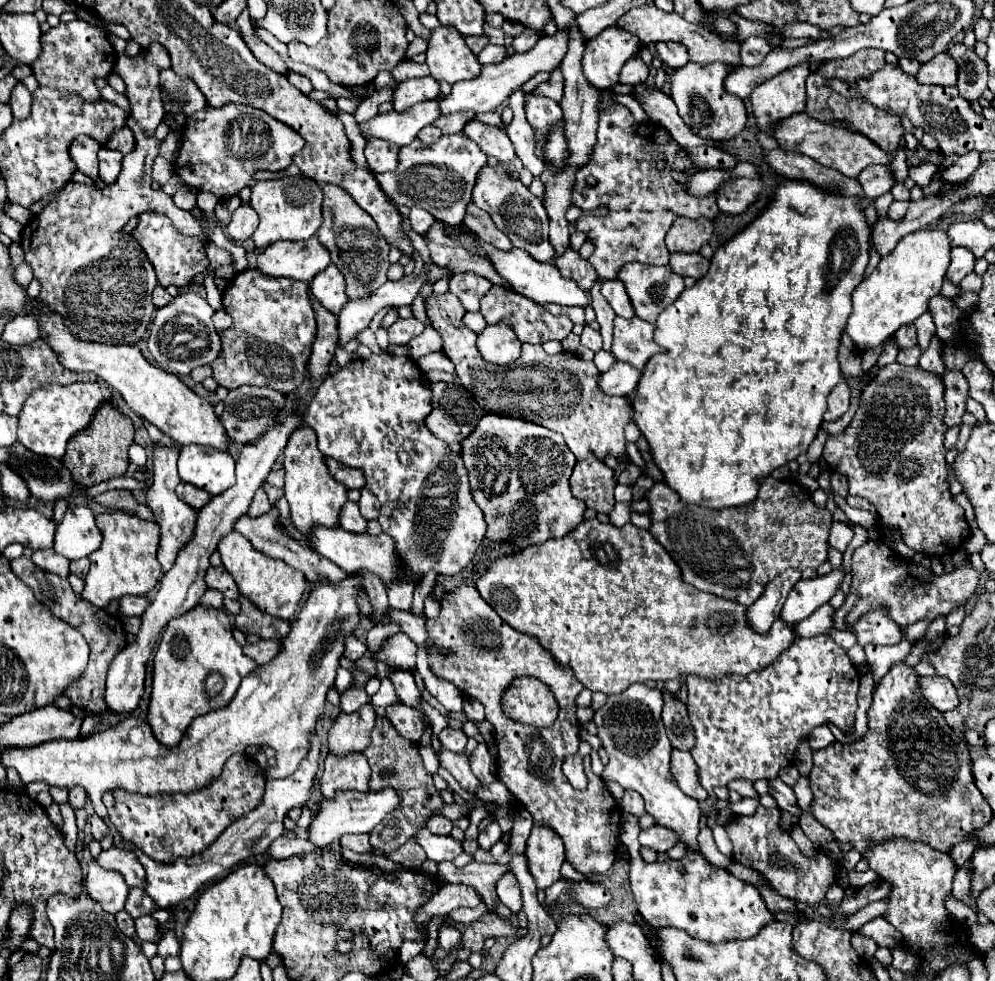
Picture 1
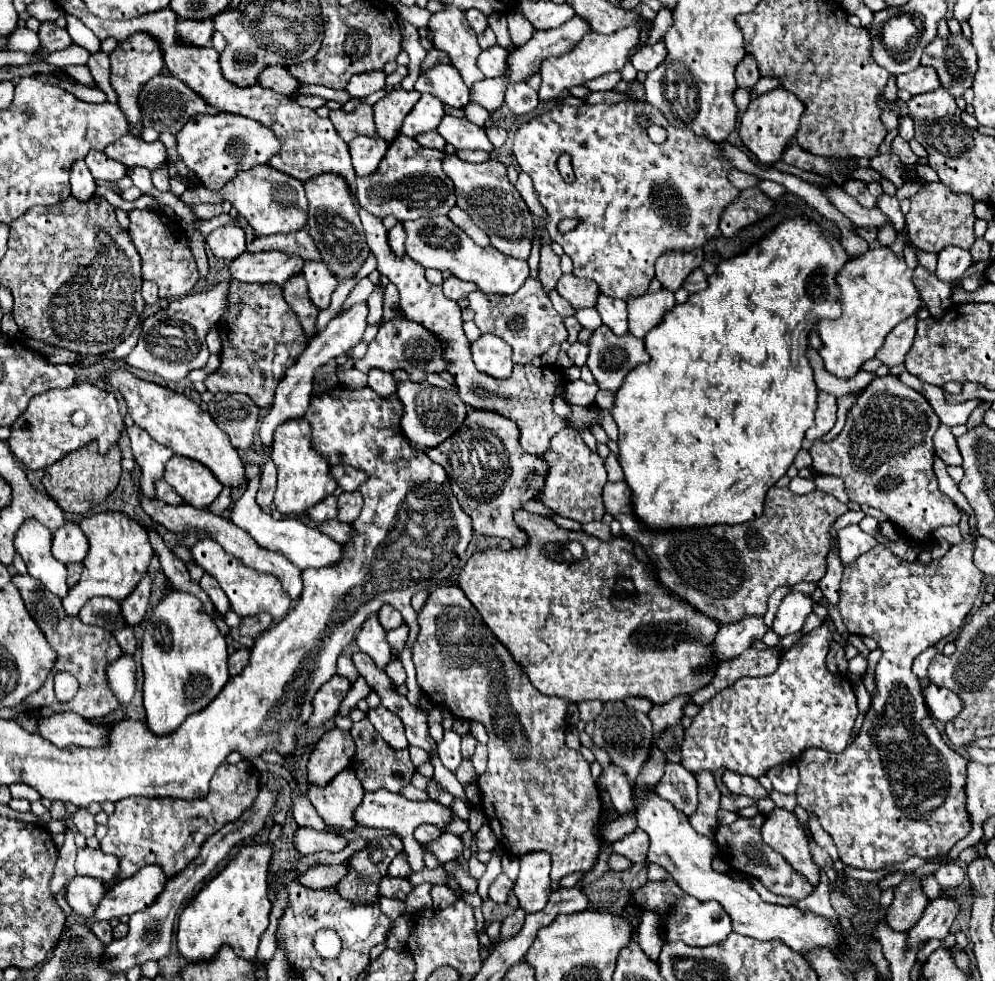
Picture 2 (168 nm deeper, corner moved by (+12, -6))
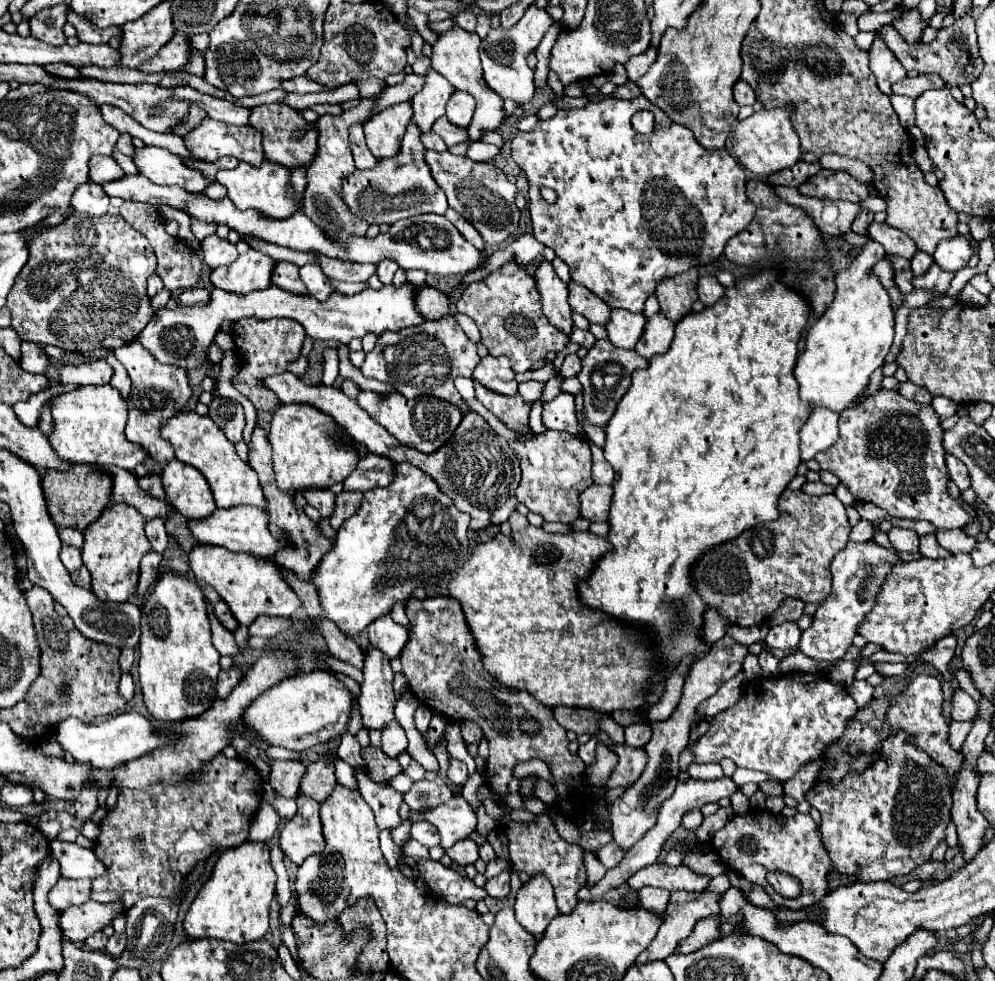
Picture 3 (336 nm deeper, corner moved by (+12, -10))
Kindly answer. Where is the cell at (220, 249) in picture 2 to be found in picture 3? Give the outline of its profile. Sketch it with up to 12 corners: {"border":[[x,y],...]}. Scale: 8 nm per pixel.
{"border":[[216,234],[202,240],[204,262],[210,268],[238,258],[236,246]]}

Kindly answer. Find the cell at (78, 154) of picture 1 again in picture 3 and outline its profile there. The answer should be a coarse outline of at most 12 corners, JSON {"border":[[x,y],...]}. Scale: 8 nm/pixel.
{"border":[[88,180],[72,194],[76,212],[102,216],[110,198]]}

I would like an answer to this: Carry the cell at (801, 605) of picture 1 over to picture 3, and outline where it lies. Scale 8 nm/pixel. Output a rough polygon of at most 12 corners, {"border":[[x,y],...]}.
{"border":[[798,622],[772,626],[766,646],[778,650],[794,648],[802,630]]}

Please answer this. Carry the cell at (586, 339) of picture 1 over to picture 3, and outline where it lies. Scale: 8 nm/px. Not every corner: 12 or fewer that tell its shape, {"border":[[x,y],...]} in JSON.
{"border":[[576,354],[564,358],[560,376],[576,376],[582,366]]}

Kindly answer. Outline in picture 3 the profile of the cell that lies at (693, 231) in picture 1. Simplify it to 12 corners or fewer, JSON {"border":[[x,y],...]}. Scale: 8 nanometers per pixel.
{"border":[[698,268],[656,286],[660,310],[678,322],[698,300]]}

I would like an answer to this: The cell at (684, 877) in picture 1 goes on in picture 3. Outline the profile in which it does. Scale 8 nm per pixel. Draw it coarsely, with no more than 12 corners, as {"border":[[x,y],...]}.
{"border":[[702,918],[678,954],[690,954],[720,938],[720,918]]}

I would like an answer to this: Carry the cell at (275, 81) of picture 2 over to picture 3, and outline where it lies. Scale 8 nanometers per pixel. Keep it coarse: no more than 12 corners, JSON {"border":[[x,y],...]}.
{"border":[[306,76],[284,80],[282,90],[306,94],[324,88]]}

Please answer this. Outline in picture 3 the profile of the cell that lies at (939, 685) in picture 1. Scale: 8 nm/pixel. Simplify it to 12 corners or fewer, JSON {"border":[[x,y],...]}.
{"border":[[962,688],[952,694],[952,720],[972,720],[976,702]]}

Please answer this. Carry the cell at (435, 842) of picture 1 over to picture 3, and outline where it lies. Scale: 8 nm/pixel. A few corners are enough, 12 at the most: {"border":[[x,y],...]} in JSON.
{"border":[[458,840],[444,850],[454,864],[466,866],[478,860],[478,844]]}

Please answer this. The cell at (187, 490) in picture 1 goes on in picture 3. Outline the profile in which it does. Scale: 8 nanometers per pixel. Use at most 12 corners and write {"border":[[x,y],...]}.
{"border":[[158,474],[138,478],[146,494],[166,498]]}

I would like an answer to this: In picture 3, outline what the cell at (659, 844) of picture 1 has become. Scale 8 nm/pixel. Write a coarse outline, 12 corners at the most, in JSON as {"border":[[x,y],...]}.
{"border":[[616,842],[602,846],[596,858],[614,868],[626,852]]}

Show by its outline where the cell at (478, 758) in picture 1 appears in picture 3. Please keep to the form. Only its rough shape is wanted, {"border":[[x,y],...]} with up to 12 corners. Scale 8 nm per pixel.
{"border":[[462,722],[462,738],[468,746],[480,742],[482,730],[474,722]]}

